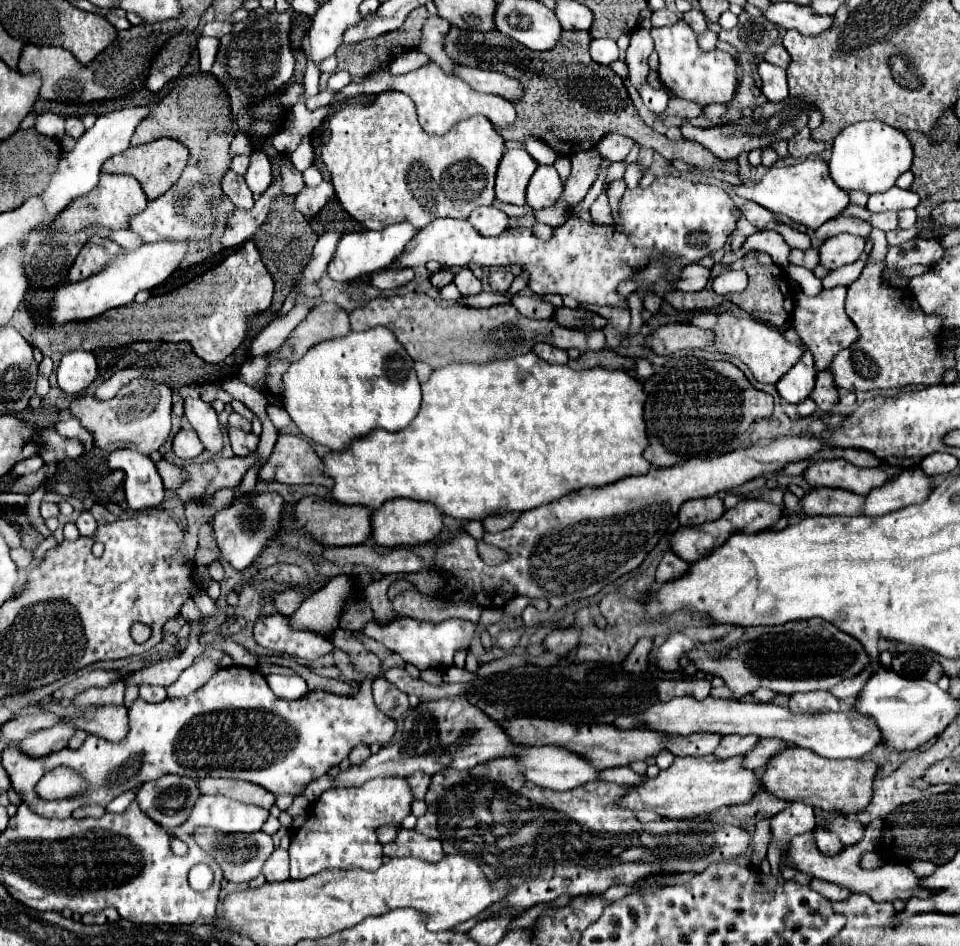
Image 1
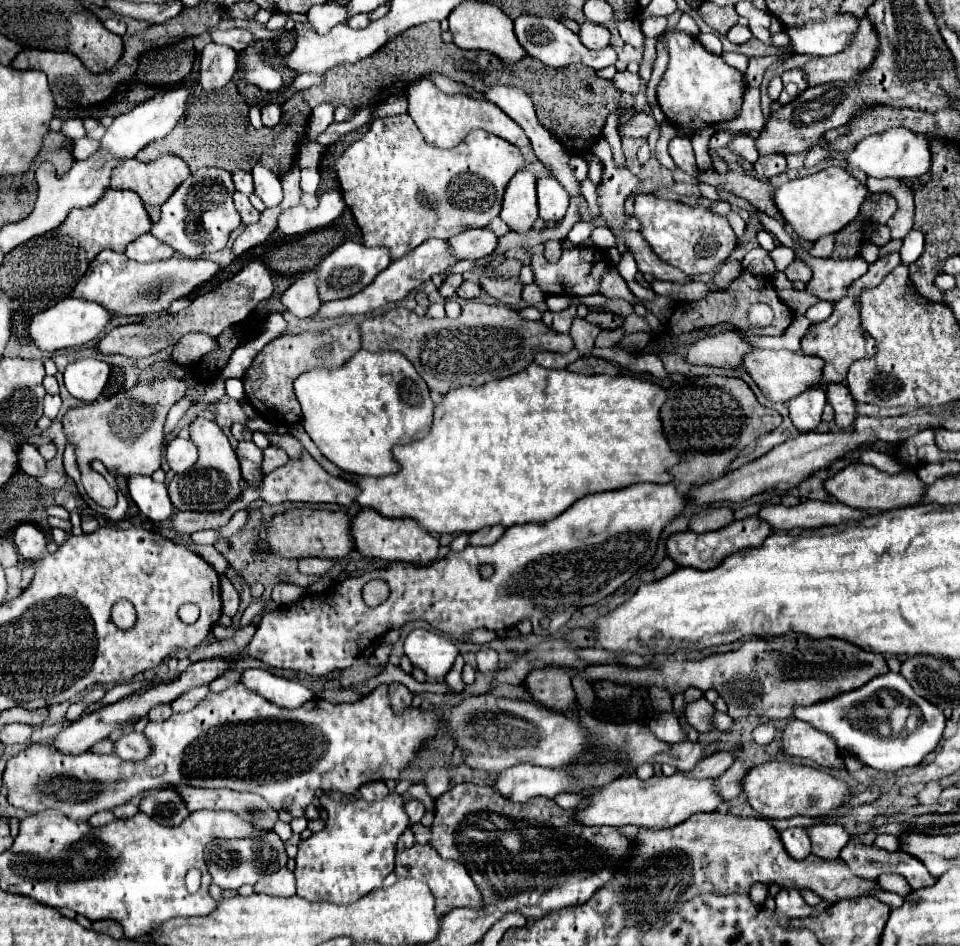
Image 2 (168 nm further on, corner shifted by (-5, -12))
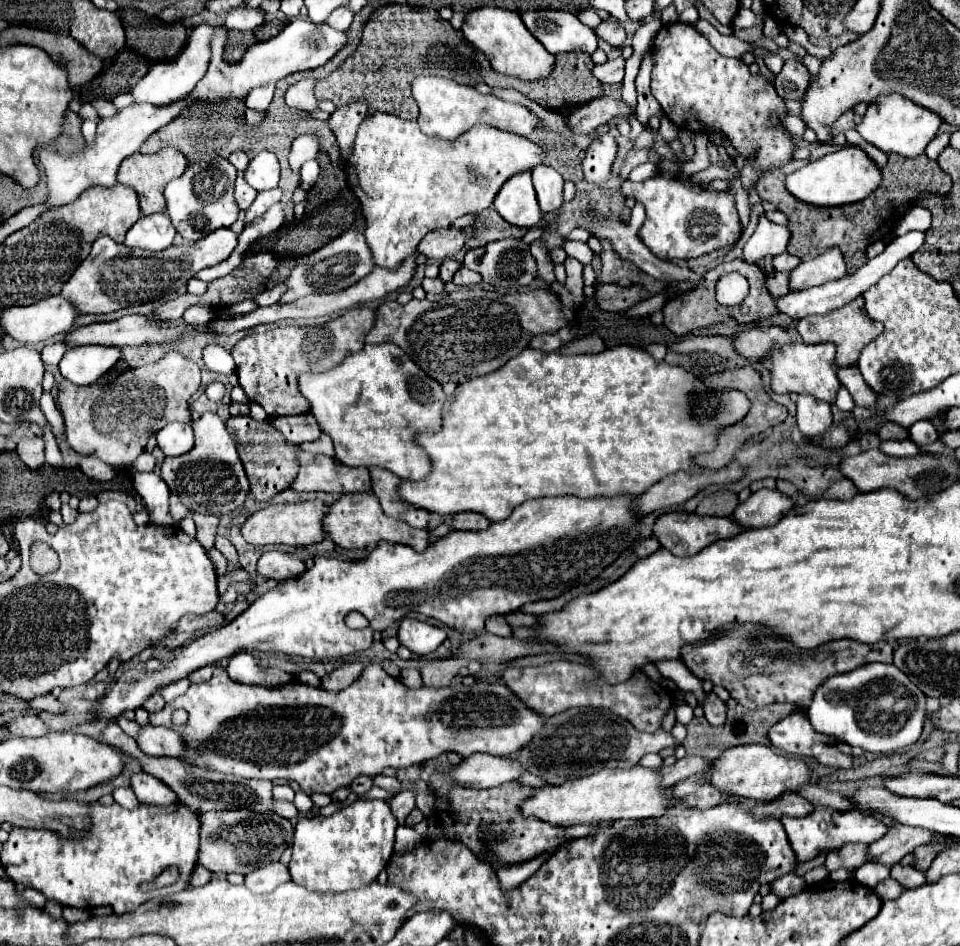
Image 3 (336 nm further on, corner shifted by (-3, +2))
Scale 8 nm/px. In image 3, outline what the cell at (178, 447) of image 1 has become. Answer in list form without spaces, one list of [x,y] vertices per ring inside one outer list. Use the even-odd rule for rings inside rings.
[[[173,422],[157,432],[157,446],[165,456],[181,456],[193,448],[191,424]]]

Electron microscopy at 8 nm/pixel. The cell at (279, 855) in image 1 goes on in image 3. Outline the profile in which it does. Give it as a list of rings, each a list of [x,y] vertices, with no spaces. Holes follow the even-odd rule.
[[[271,862],[251,874],[245,876],[245,886],[255,894],[267,894],[275,890],[279,884],[289,882],[289,870],[281,862]]]

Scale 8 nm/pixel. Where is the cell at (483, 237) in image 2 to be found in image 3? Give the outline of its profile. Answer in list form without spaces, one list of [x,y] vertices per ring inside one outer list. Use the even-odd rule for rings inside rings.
[[[439,228],[423,236],[423,240],[417,246],[417,252],[433,260],[445,260],[453,258],[459,250],[463,250],[465,242],[467,234],[463,234],[459,228]]]

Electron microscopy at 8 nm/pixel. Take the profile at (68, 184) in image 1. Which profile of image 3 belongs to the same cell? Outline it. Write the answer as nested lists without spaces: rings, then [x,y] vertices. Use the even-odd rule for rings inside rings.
[[[209,22],[199,24],[193,30],[193,34],[189,36],[189,40],[183,46],[181,54],[177,54],[175,58],[171,58],[167,62],[153,64],[151,70],[131,90],[131,94],[135,96],[135,102],[147,102],[147,104],[155,104],[155,106],[165,106],[165,104],[171,104],[171,102],[177,102],[177,100],[185,98],[207,72],[207,66],[209,66],[209,60],[211,60],[211,42],[215,38],[215,28],[217,26],[213,26]]]

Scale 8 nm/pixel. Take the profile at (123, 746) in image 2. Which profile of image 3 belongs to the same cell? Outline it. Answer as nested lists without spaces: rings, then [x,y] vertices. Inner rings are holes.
[[[163,726],[141,728],[137,744],[149,756],[177,756],[177,758],[181,758],[187,752],[187,746],[185,746],[181,734],[177,734],[171,728],[163,728]]]

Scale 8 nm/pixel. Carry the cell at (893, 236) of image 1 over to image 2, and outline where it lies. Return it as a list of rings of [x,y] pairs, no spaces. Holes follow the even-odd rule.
[[[893,252],[885,258],[879,258],[875,264],[871,264],[867,273],[858,280],[855,280],[849,286],[847,294],[835,302],[833,306],[833,314],[823,320],[823,322],[817,322],[817,324],[811,324],[807,334],[803,336],[801,340],[801,350],[803,354],[807,356],[817,356],[821,360],[825,360],[825,366],[823,366],[823,384],[831,384],[831,382],[843,382],[845,376],[847,376],[847,370],[849,366],[859,360],[859,358],[871,358],[875,354],[875,340],[861,330],[861,324],[859,324],[859,294],[861,290],[865,288],[871,288],[871,286],[877,286],[881,284],[881,280],[895,268],[901,264],[901,254],[899,252]]]

